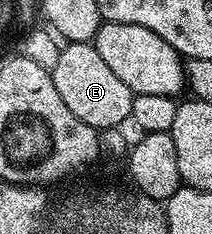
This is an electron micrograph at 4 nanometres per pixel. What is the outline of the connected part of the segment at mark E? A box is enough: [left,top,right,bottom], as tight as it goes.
[52,43,134,129]

